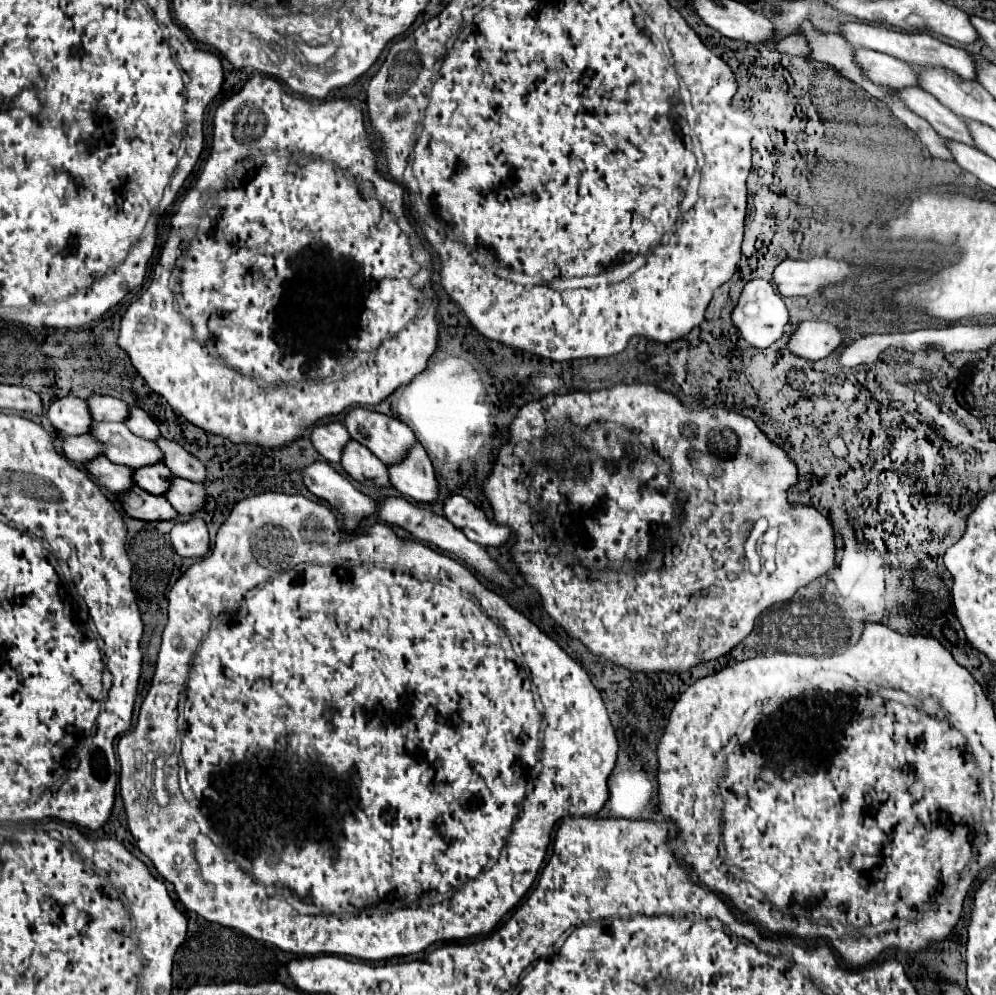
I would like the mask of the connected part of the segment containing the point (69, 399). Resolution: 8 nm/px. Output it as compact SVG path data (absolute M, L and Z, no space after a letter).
M65 396L57 402L53 402L47 408L47 418L55 426L55 430L59 430L67 436L89 434L95 424L87 402L81 398L75 398L75 396Z

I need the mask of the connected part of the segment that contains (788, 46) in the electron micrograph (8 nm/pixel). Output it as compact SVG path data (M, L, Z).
M793 34L793 36L781 38L781 40L777 40L775 46L779 52L785 52L785 54L797 54L797 56L809 56L811 54L809 42L803 34Z

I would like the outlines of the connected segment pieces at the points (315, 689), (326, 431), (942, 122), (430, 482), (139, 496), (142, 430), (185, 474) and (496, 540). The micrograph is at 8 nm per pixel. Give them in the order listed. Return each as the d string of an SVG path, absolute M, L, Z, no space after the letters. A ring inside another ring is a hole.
M265 492L265 494L259 494L259 496L249 496L249 498L245 498L245 500L241 500L241 502L239 502L239 504L235 504L235 508L233 508L233 512L231 512L231 516L229 516L229 518L227 518L227 520L225 520L225 524L223 524L223 526L221 526L221 530L219 530L219 534L217 534L217 540L215 540L215 548L213 548L213 550L211 550L211 552L209 552L209 554L207 554L207 556L203 556L203 558L201 558L201 560L199 560L199 562L195 562L195 564L193 564L193 566L191 566L191 568L189 568L189 570L187 570L187 572L185 572L185 574L183 574L183 576L181 576L181 578L179 578L179 580L177 580L177 582L175 582L175 586L173 586L173 590L171 590L171 594L169 594L169 620L167 620L167 626L165 626L165 630L163 630L163 642L161 642L161 650L159 650L159 658L157 658L157 668L155 668L155 676L153 676L153 682L151 682L151 688L149 688L149 694L147 694L147 696L145 696L145 700L143 700L143 704L141 704L141 712L139 712L139 720L137 720L137 728L133 728L133 732L131 732L131 734L123 734L123 736L121 736L121 737L120 737L120 738L119 738L119 741L118 741L118 744L117 744L117 748L116 748L116 750L117 750L117 755L118 755L118 758L119 758L119 764L121 764L121 774L119 774L119 786L121 786L121 798L123 798L123 804L125 804L125 812L127 812L127 824L129 824L129 830L131 830L131 834L133 834L133 838L135 838L135 842L137 842L137 846L139 846L139 850L141 850L141 852L143 852L143 854L145 854L145 856L147 856L147 858L149 858L149 860L151 860L151 862L153 862L153 864L155 864L155 868L157 868L157 872L159 872L159 874L161 874L161 876L163 876L163 878L165 878L165 880L167 880L167 882L171 882L171 884L173 884L173 886L175 886L175 892L177 892L177 896L179 896L179 900L181 900L181 902L183 902L183 906L185 906L185 908L187 908L187 910L191 910L191 912L195 912L195 914L199 914L199 916L203 916L203 918L205 918L205 920L209 920L209 922L215 922L215 924L221 924L221 926L229 926L229 928L235 928L235 930L241 930L241 932L245 932L245 934L247 934L247 936L251 936L251 938L255 938L255 940L263 940L263 942L269 942L269 944L273 944L273 946L277 946L277 948L281 948L281 950L285 950L285 952L293 952L293 954L299 954L299 956L305 956L305 954L309 954L309 956L313 956L313 954L319 954L319 952L321 952L321 954L335 954L335 956L353 956L353 958L361 958L361 960L373 960L373 962L377 962L377 960L385 960L385 958L393 958L393 956L405 956L405 954L415 954L415 952L421 952L421 950L425 950L425 948L427 948L427 946L431 946L431 944L435 944L435 942L445 942L445 940L461 940L461 938L469 938L469 936L477 936L477 934L489 934L489 932L491 932L491 930L493 930L493 928L495 928L495 924L497 924L497 922L499 922L499 920L501 920L501 918L503 918L503 916L505 916L505 914L507 914L507 912L509 912L509 910L511 910L511 908L513 908L513 906L515 906L515 904L517 904L517 902L519 902L519 900L521 900L521 898L523 898L523 896L525 896L525 892L527 892L527 890L529 890L529 888L531 888L531 884L533 884L533 880L535 880L535 876L537 876L537 872L539 872L539 868L541 868L541 864L543 864L543 860L545 860L545 852L547 852L547 846L549 846L549 832L551 832L551 830L553 830L553 826L555 826L555 824L557 824L557 822L559 822L559 820L561 820L561 818L565 818L565 816L593 816L593 814L597 814L597 812L599 812L599 810L601 810L601 808L603 808L603 804L605 804L605 802L607 802L607 798L609 798L609 792L607 792L607 778L609 778L609 774L611 774L611 770L613 770L613 766L615 766L615 758L617 758L617 736L615 736L615 730L613 730L613 726L611 726L611 720L609 720L609 716L607 716L607 710L605 710L605 704L603 704L603 700L601 700L601 694L599 694L599 692L597 692L597 688L595 688L595 686L593 686L593 684L591 684L591 680L589 680L589 676L587 676L587 672L585 672L585 670L583 670L583 668L581 668L581 666L579 666L579 664L577 664L577 662L573 662L573 660L571 660L571 658L569 658L569 656L567 656L567 654L565 654L565 652L563 652L563 650L561 650L561 648L559 648L559 646L557 646L557 642L553 642L553 640L551 640L551 638L549 638L549 636L547 636L547 634L543 634L543 632L541 632L541 630L539 630L539 628L537 628L537 626L535 626L535 624L533 624L533 622L531 622L531 620L527 620L527 618L525 618L525 616L523 616L523 614L519 614L519 612L517 612L517 610L513 610L513 608L511 608L511 606L509 606L509 604L507 604L507 602L505 602L505 600L503 600L503 598L501 598L501 596L497 596L497 594L495 594L495 592L491 592L491 590L487 590L487 588L485 588L485 586L481 586L481 584L479 584L479 580L477 580L477 578L475 578L475 576L473 576L473 574L471 574L471 572L469 572L469 570L467 570L467 568L465 568L465 566L463 566L463 564L459 564L459 562L455 562L455 560L451 560L451 558L447 558L447 556L445 556L445 554L441 554L441 552L435 552L435 550L431 550L431 548L429 548L429 546L425 546L425 544L419 544L419 542L409 542L409 540L403 540L403 538L399 538L399 536L397 536L397 534L395 534L395 532L393 532L393 530L391 530L391 528L389 528L389 526L385 526L385 524L373 524L373 526L371 526L371 528L369 528L369 530L367 530L367 532L361 532L361 534L355 534L355 536L351 536L351 538L349 538L349 539L348 539L348 538L347 538L347 536L343 536L343 532L341 532L341 528L339 528L339 520L337 520L337 516L335 516L335 514L333 514L333 512L331 512L331 510L329 510L329 508L325 508L325 506L321 506L321 504L317 504L317 502L313 502L313 500L309 500L309 498L305 498L305 496L299 496L299 494L295 494L295 496L287 496L287 494L279 494L279 492ZM309 518L311 518L311 520L315 520L315 522L319 522L319 526L321 526L321 528L323 528L323 530L325 530L325 534L327 534L327 538L325 538L325 534L315 534L315 538L309 538L309 540L307 540L307 538L305 538L305 536L303 536L303 530L305 530L305 522L307 522L307 520L309 520ZM183 690L185 690L185 720L187 720L187 732L185 732L185 736L183 736L183 748L181 748L181 745L180 745L180 743L181 743L181 733L182 733L182 732L183 732L183 728L184 728L184 724L183 724L183 723L184 723L184 722L185 722L185 721L184 721L184 718L183 718L183 714L182 714L182 711L181 711L181 710L180 710L180 709L179 709L179 708L178 708L178 705L177 705L177 704L179 704L179 696L181 696L181 692L183 692ZM159 758L160 758L160 779L158 779L158 778L156 778L156 775L155 775L155 774L156 774L156 773L155 773L155 770L157 770L157 760L159 760ZM200 805L201 805L201 806L205 806L205 810L207 810L207 806L209 806L209 819L208 819L208 817L207 817L207 814L205 814L205 815L203 815L203 814L202 814L202 812L201 812L201 810L200 810ZM204 827L210 827L210 829L212 829L212 828L213 828L213 830L215 830L215 832L217 832L217 834L219 834L219 838L221 838L221 842L223 842L223 846L225 846L225 848L219 848L219 846L215 846L215 844L213 844L213 840L211 840L211 838L209 838L209 836L207 836L207 834L205 834L205 832L204 832Z
M331 422L331 424L323 424L313 428L311 432L311 442L317 448L317 452L327 460L327 462L339 462L343 448L347 446L347 442L351 440L349 432L345 426L341 426L339 422Z
M921 88L899 90L897 94L901 96L901 100L905 100L909 110L913 110L917 116L923 116L943 138L977 148L967 128L967 122L955 112L951 112L947 106L943 106L935 96L931 96Z
M417 444L417 448L401 464L393 464L393 468L389 468L389 478L401 496L413 498L417 504L437 502L439 484L431 460L421 444Z
M131 488L127 494L123 494L121 502L131 518L139 518L145 522L175 520L179 516L177 510L165 500L165 496L149 496L149 492L141 488Z
M131 406L131 414L129 414L129 422L125 422L125 426L139 438L145 440L159 440L161 432L159 426L149 418L147 412L143 412L141 408Z
M159 440L157 444L161 444L161 450L165 452L165 466L179 478L185 478L185 480L193 480L193 482L199 482L203 484L205 478L207 478L207 470L205 466L193 456L189 454L185 448L181 448L179 444L171 442L171 440Z
M459 494L445 500L445 518L465 532L469 540L481 546L503 546L511 538L511 530L507 526L491 522L481 508Z

